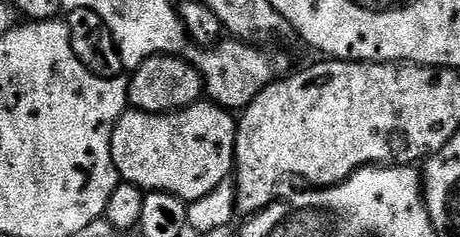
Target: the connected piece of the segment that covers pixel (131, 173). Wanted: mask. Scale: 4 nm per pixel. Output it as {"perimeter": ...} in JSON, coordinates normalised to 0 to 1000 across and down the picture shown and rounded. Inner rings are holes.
{"perimeter":[[[448,422],[367,481],[317,481],[311,464],[283,456],[248,527],[243,675],[263,764],[302,785],[313,810],[380,819],[383,831],[411,861],[435,844],[435,827],[452,827],[461,793],[470,793],[507,738],[515,570],[517,519],[511,485]]]}

